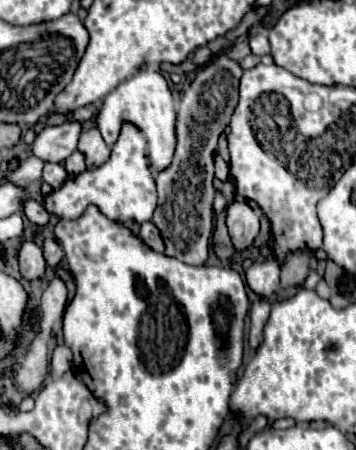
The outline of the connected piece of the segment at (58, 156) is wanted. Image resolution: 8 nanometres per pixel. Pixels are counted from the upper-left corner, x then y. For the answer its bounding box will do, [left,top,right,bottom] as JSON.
[30,121,82,163]

